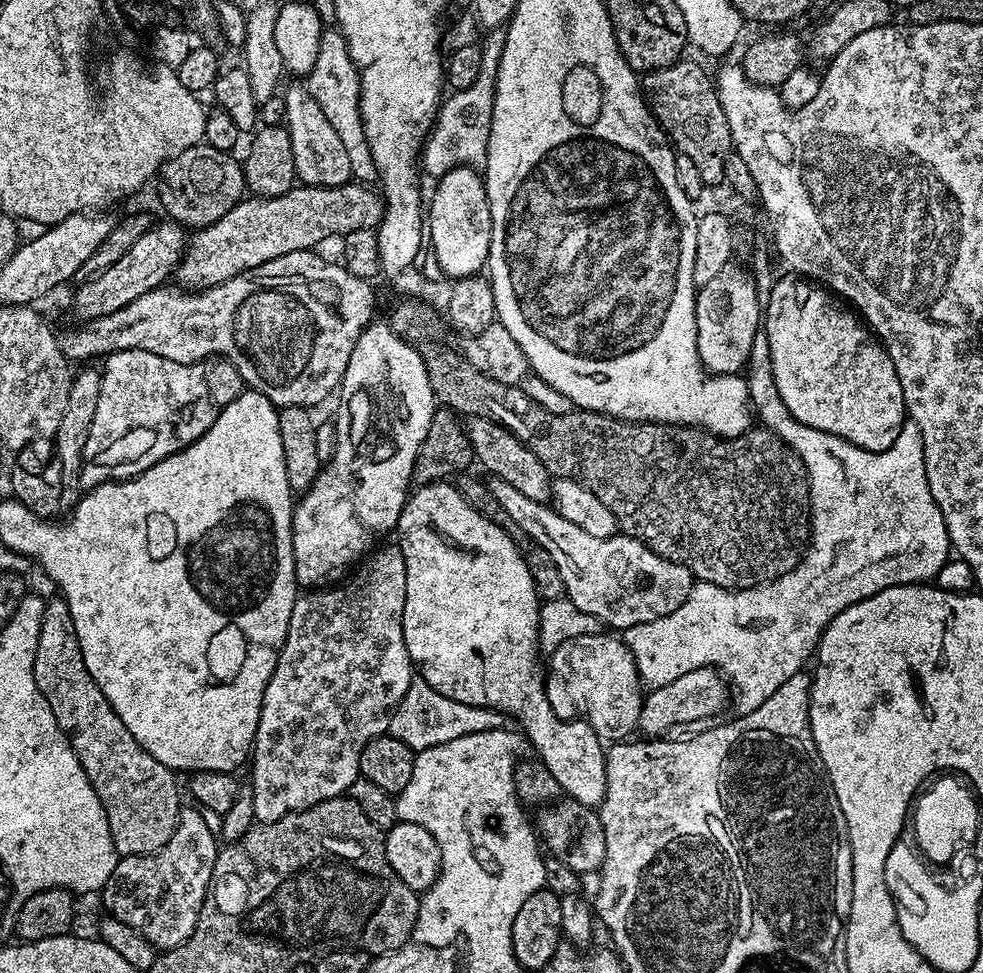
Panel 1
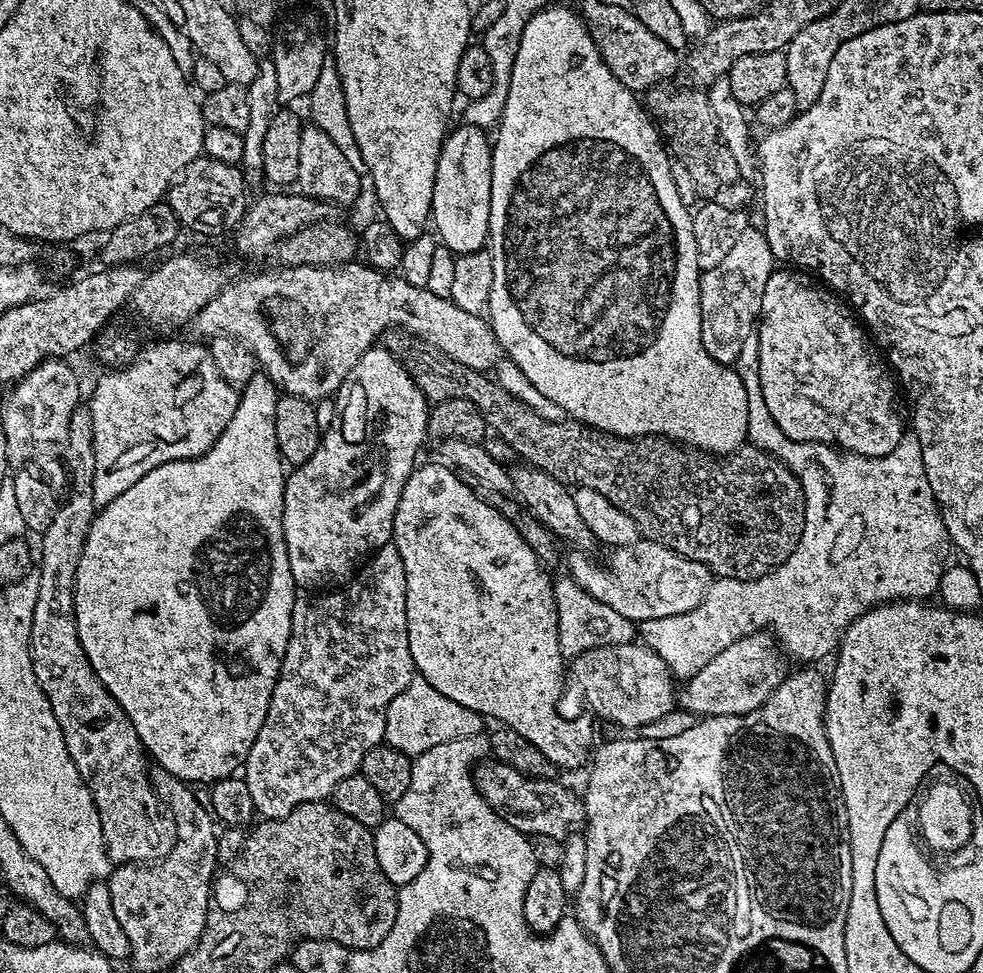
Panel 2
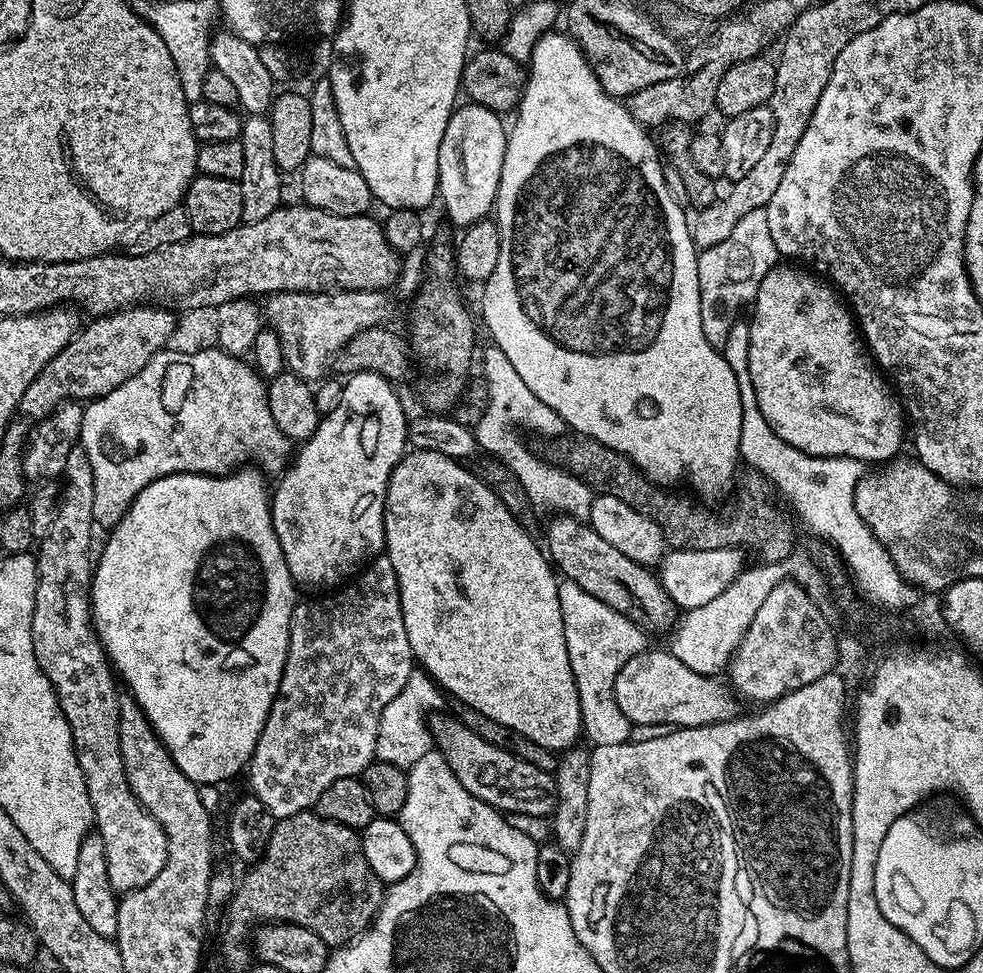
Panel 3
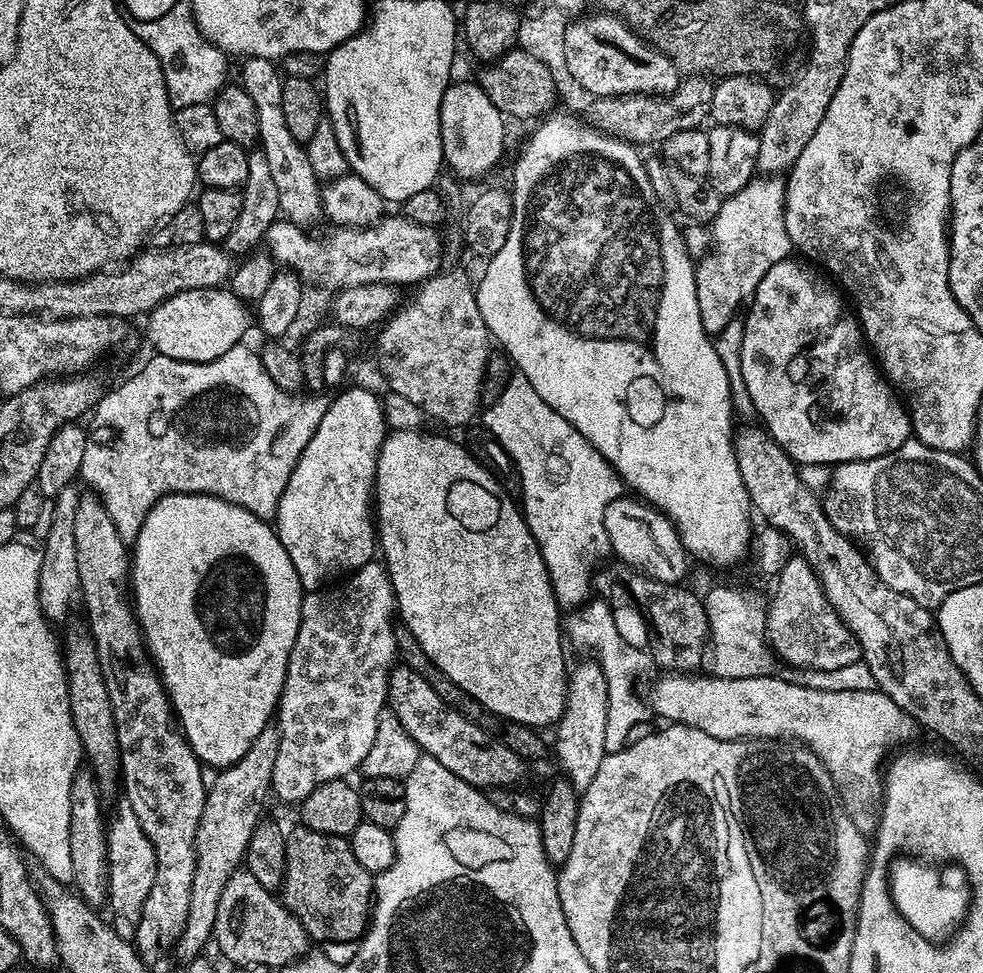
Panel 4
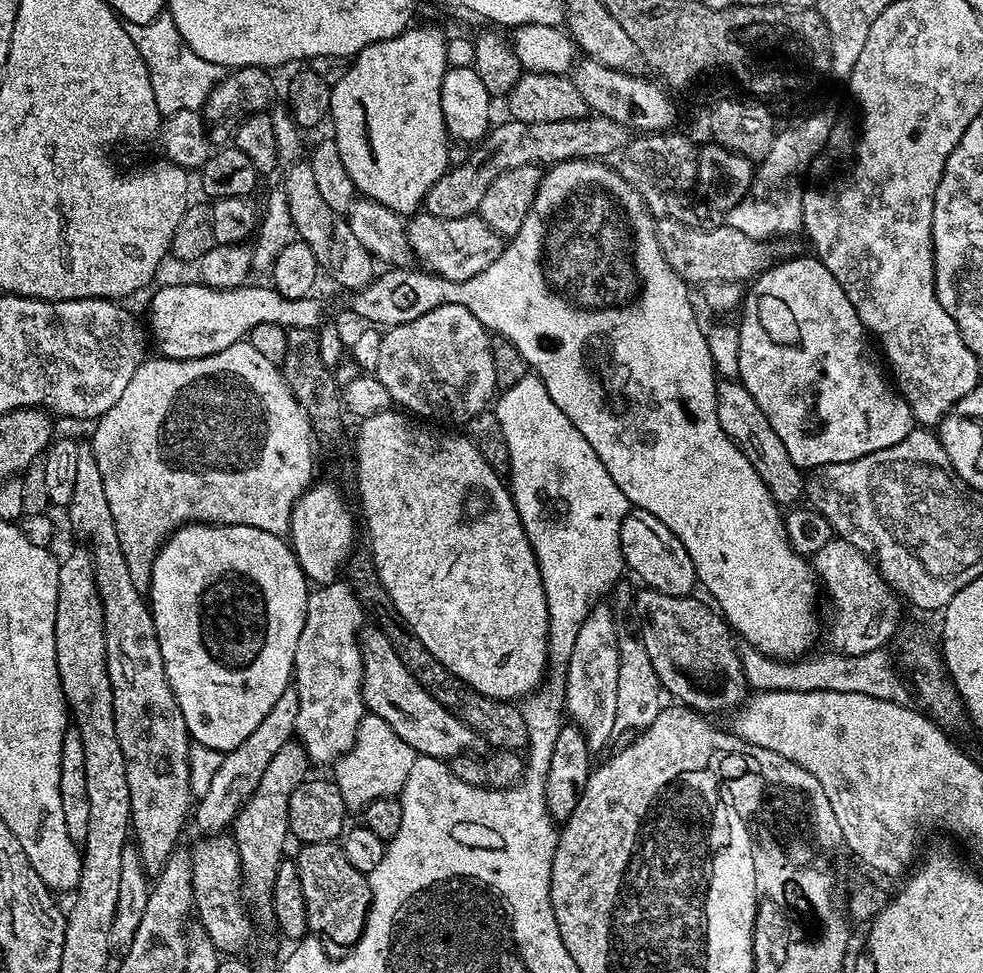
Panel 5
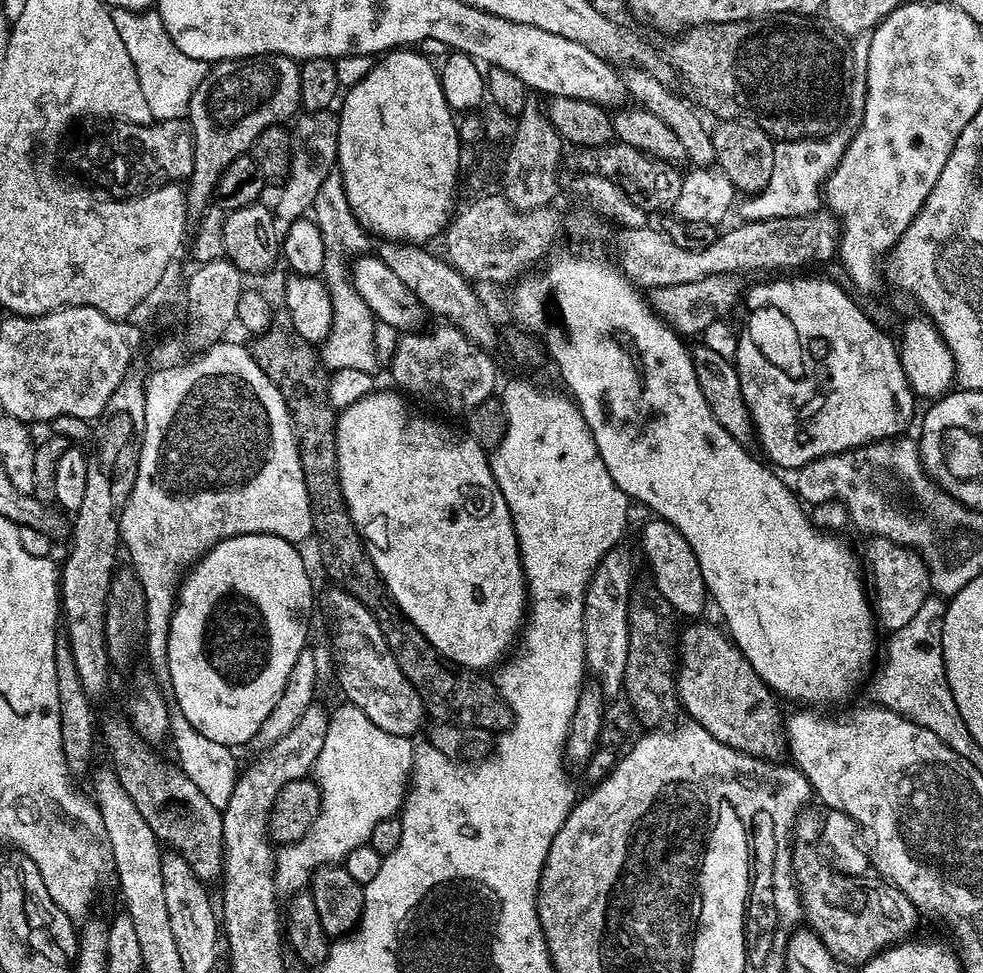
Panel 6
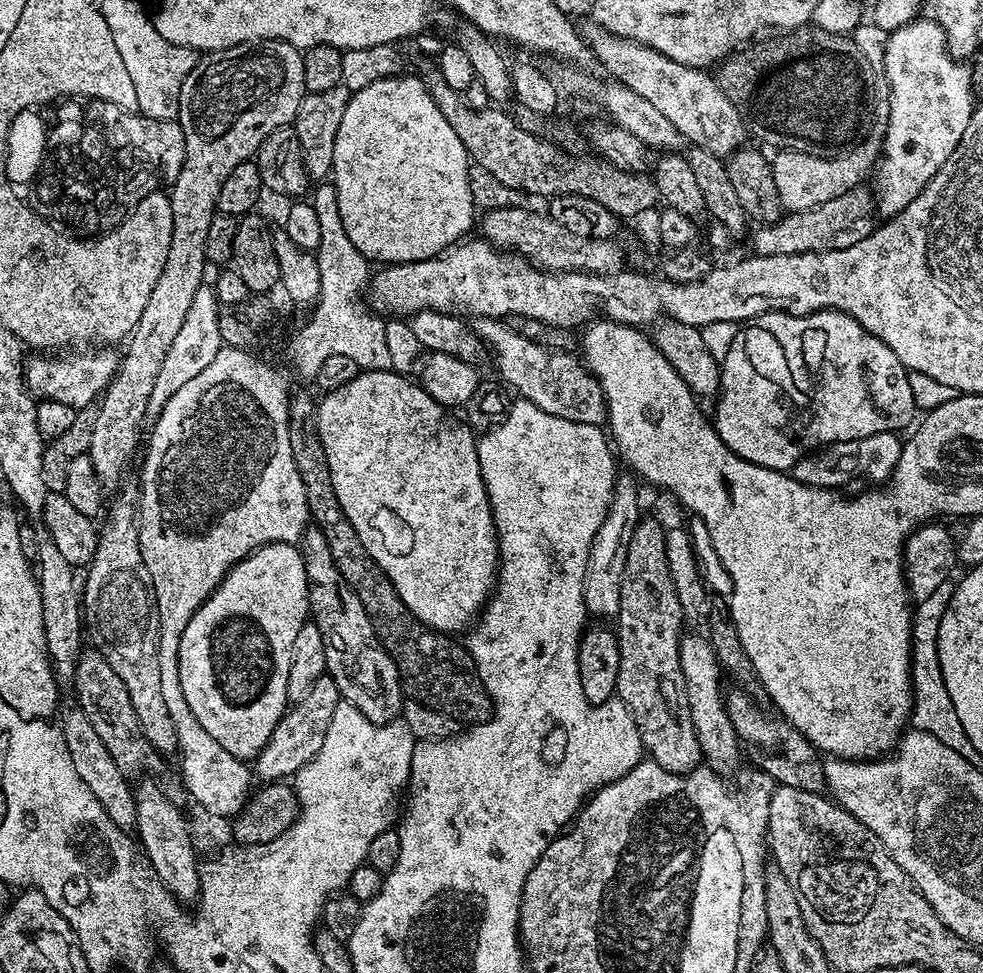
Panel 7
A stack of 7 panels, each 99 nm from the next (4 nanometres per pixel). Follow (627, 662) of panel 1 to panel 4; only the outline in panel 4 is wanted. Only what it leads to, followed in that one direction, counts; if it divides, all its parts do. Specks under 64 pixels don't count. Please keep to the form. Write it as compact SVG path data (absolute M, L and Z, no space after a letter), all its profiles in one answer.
M669 672L652 688L651 711L668 724L685 724L719 740L787 738L809 748L834 778L846 814L865 834L876 831L884 795L882 769L895 744L911 738L918 725L879 690L807 688L777 674L754 678L722 678L711 674Z

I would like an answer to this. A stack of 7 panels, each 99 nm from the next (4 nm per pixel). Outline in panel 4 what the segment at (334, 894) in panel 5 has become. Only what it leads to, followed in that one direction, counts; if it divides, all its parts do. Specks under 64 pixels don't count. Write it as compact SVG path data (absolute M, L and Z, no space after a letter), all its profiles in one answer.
M296 826L293 832L287 833L284 845L284 907L294 913L298 922L304 924L304 929L309 932L313 941L324 939L328 944L344 944L347 940L359 941L370 923L370 913L374 907L374 876L358 866L358 858L354 858L351 843L343 836L318 834L318 830Z

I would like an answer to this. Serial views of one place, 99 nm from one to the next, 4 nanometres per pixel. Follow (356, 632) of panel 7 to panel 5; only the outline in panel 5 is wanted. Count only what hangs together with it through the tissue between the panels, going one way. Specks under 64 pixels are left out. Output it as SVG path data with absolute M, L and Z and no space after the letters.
M365 627L360 634L360 653L362 654L362 694L365 709L371 715L382 718L406 746L410 746L421 756L438 758L442 762L451 762L456 756L476 754L481 751L480 735L470 730L453 712L447 712L423 686L402 666L402 658L386 638L383 628Z

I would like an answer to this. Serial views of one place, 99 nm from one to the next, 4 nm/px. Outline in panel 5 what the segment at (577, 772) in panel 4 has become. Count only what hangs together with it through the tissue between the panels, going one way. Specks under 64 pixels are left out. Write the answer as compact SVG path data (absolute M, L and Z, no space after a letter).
M596 602L589 607L578 630L578 638L574 638L574 650L570 650L568 673L564 676L566 712L571 723L582 730L588 749L594 754L600 754L614 740L621 639L622 632L616 629L615 614L604 602Z

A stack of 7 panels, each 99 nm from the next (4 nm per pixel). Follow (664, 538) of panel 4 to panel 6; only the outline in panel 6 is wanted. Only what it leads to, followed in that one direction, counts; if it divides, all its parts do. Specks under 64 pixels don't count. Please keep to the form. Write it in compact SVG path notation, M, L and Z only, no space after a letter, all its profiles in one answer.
M648 518L644 524L644 529L640 532L640 548L644 551L644 556L648 559L648 568L652 571L651 583L660 591L660 599L669 605L673 613L681 612L684 618L696 618L704 608L704 603L709 603L708 588L702 578L702 570L698 566L698 558L678 534L678 530L670 522L659 518Z

